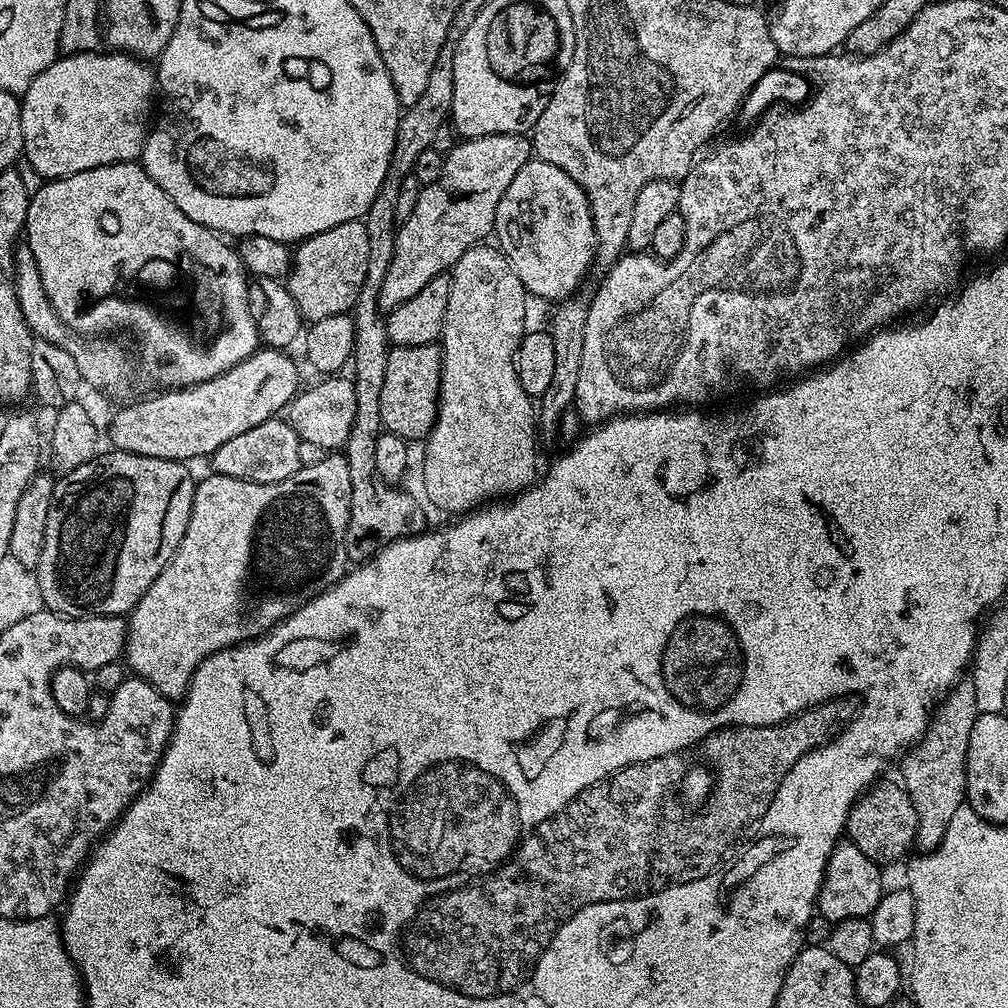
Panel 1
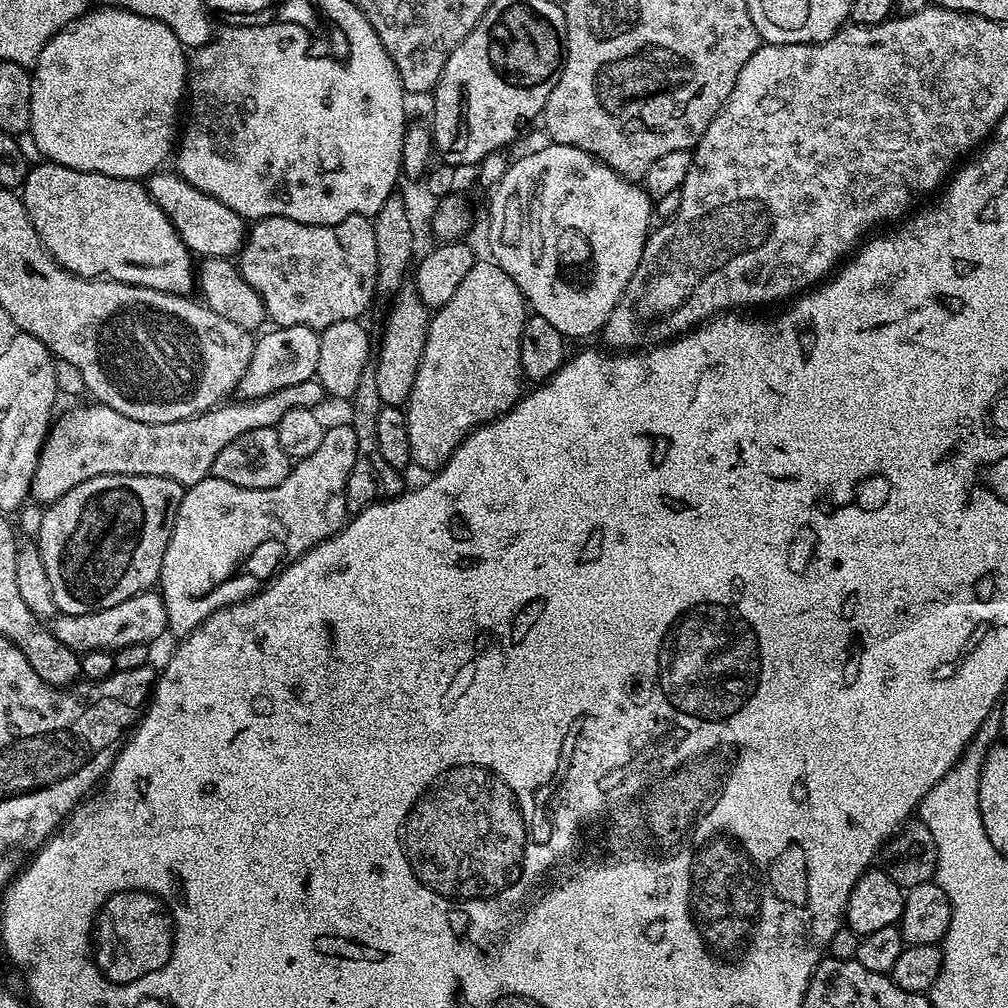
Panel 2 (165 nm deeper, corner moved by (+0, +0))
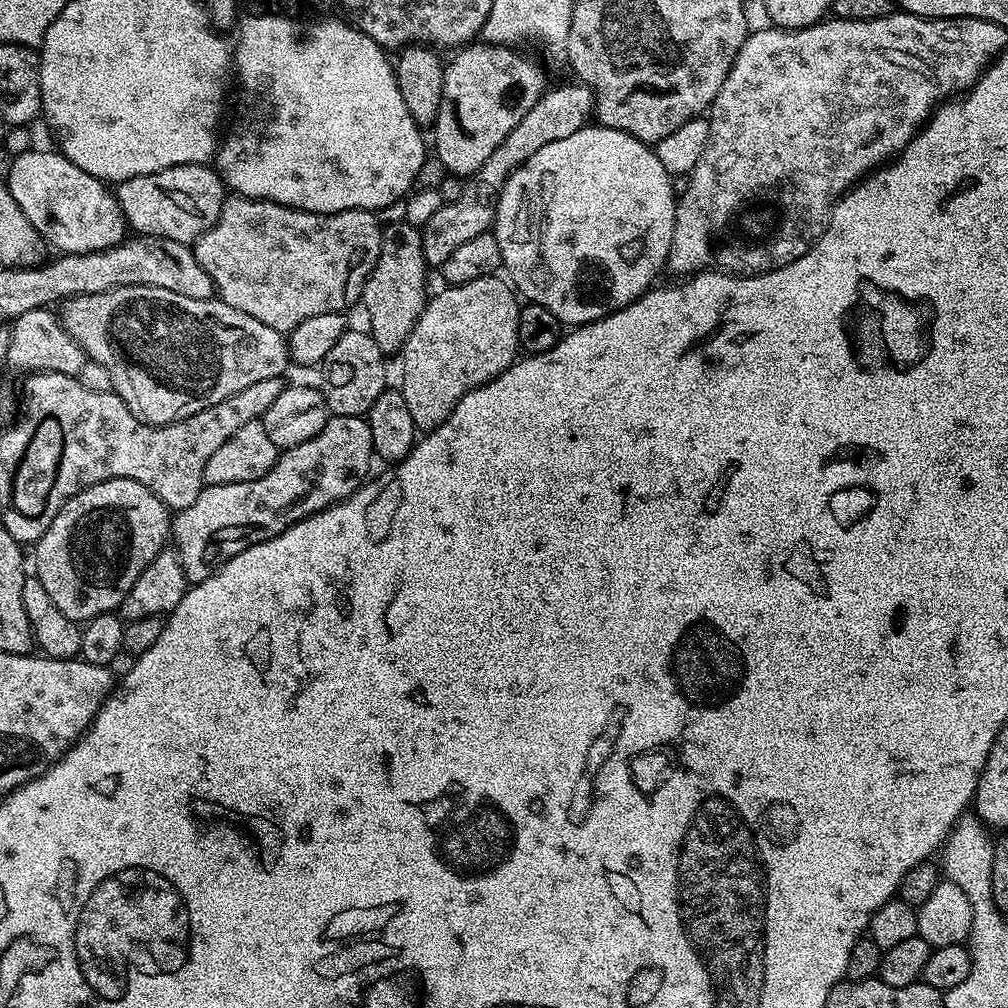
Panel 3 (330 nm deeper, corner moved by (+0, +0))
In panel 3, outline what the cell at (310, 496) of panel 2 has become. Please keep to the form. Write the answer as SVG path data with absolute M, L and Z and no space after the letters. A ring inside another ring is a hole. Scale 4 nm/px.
M329 415L321 432L298 446L283 449L275 466L262 478L226 486L205 486L190 506L175 513L170 524L170 536L174 544L176 540L174 548L182 570L192 584L201 584L242 550L280 536L299 520L353 496L369 475L372 460L367 419Z

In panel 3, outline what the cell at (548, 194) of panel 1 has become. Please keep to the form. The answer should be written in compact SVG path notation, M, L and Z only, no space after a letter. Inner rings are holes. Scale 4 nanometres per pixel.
M585 126L559 142L550 142L550 146L542 146L538 154L531 156L520 168L512 171L512 177L505 182L500 192L500 201L496 207L496 223L494 235L498 238L500 262L507 279L514 285L515 291L525 301L546 306L550 314L558 317L561 325L579 326L601 320L620 308L625 308L630 302L644 295L653 287L656 275L659 274L668 262L670 242L674 238L674 218L676 217L676 201L678 197L672 189L672 177L668 175L666 166L658 162L655 147L643 144L638 138L626 134L622 130L602 128L599 126Z

